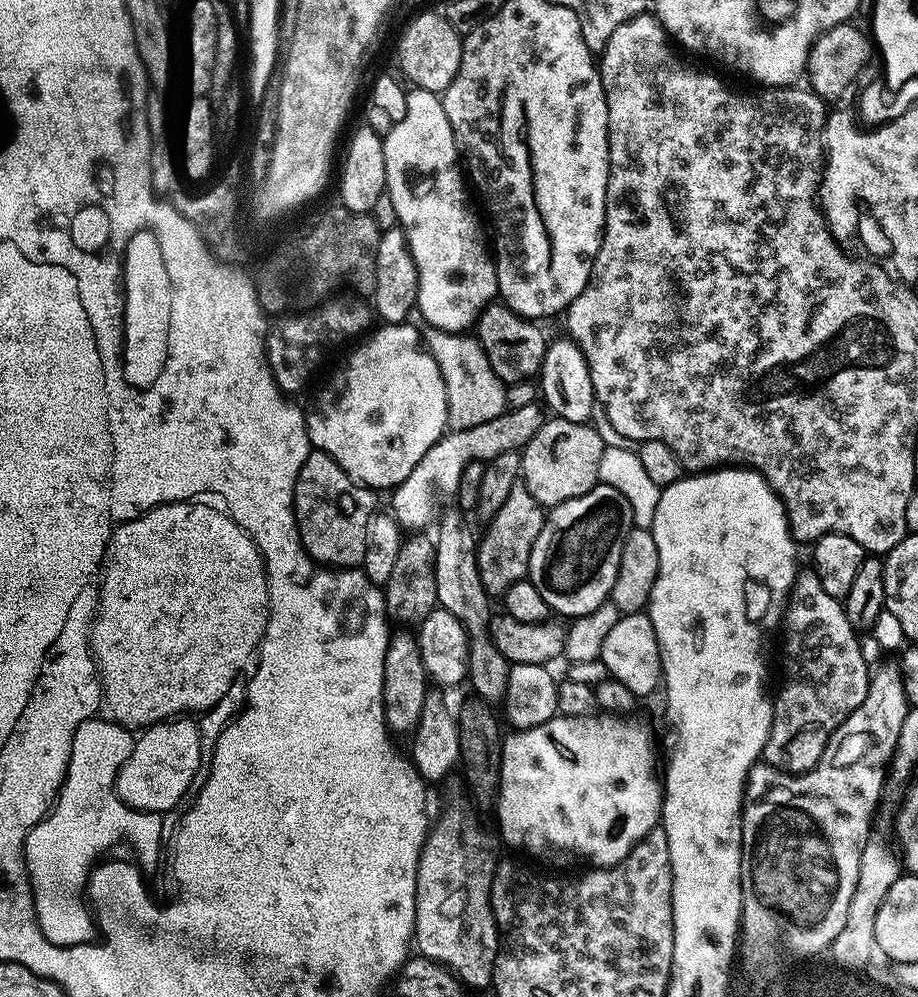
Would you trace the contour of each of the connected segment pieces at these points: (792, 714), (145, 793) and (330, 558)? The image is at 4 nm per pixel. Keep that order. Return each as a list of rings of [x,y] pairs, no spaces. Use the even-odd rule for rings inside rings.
[[[801,571],[797,575],[782,621],[784,672],[788,675],[788,681],[777,696],[775,693],[772,705],[772,729],[762,757],[763,763],[789,774],[809,772],[811,768],[816,767],[816,763],[826,750],[830,734],[838,730],[838,726],[851,712],[862,706],[862,698],[866,698],[870,679],[870,665],[866,662],[866,658],[862,658],[860,636],[852,629],[852,620],[847,612],[849,609],[837,597],[822,590],[822,582],[816,577],[815,571],[807,571]]]
[[[150,724],[148,727],[148,736],[140,740],[140,748],[137,754],[132,755],[132,761],[128,763],[127,776],[120,782],[121,793],[127,800],[132,800],[132,804],[140,804],[140,808],[168,808],[180,792],[188,792],[190,782],[201,771],[196,764],[196,752],[200,752],[200,747],[196,745],[196,728],[192,724]]]
[[[319,450],[309,451],[294,486],[292,507],[296,509],[296,525],[300,541],[313,561],[336,570],[359,569],[366,554],[366,522],[377,511],[377,493],[357,484],[330,458]]]

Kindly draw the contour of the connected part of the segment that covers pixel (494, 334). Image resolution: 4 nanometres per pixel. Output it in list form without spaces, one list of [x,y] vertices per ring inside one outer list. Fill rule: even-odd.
[[[493,302],[480,311],[474,325],[474,335],[480,341],[486,358],[490,358],[494,374],[498,374],[505,385],[512,385],[520,380],[532,380],[539,373],[546,347],[546,339],[540,333],[540,327],[539,323],[519,316],[503,302]]]

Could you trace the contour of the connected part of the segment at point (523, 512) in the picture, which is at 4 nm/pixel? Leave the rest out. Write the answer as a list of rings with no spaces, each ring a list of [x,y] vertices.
[[[517,482],[514,490],[506,494],[506,502],[502,502],[499,510],[487,521],[488,529],[484,536],[482,532],[478,540],[476,565],[482,578],[482,586],[489,597],[503,597],[504,592],[510,590],[510,586],[527,577],[530,550],[534,546],[534,538],[538,538],[542,530],[545,515],[546,509],[536,501],[534,494],[530,494],[530,490],[526,490],[523,483]]]

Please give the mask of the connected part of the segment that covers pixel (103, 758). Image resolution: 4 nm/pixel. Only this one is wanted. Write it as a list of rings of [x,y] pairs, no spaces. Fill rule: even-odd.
[[[98,721],[95,724],[84,724],[76,734],[68,786],[64,789],[59,808],[50,820],[44,821],[37,828],[24,847],[24,865],[32,887],[32,906],[36,921],[44,937],[61,949],[72,948],[75,944],[87,944],[93,939],[94,916],[86,907],[85,900],[80,897],[80,880],[84,880],[84,872],[88,872],[88,860],[92,860],[92,856],[96,856],[96,852],[100,852],[104,844],[112,844],[116,836],[132,836],[132,840],[136,840],[136,848],[140,848],[140,856],[144,856],[144,862],[139,867],[148,864],[148,860],[156,860],[156,839],[161,837],[156,815],[137,816],[136,812],[128,812],[128,808],[120,808],[120,804],[116,804],[116,796],[112,796],[112,772],[116,772],[116,764],[120,764],[120,760],[126,755],[128,736],[120,732],[119,724],[99,724]]]

